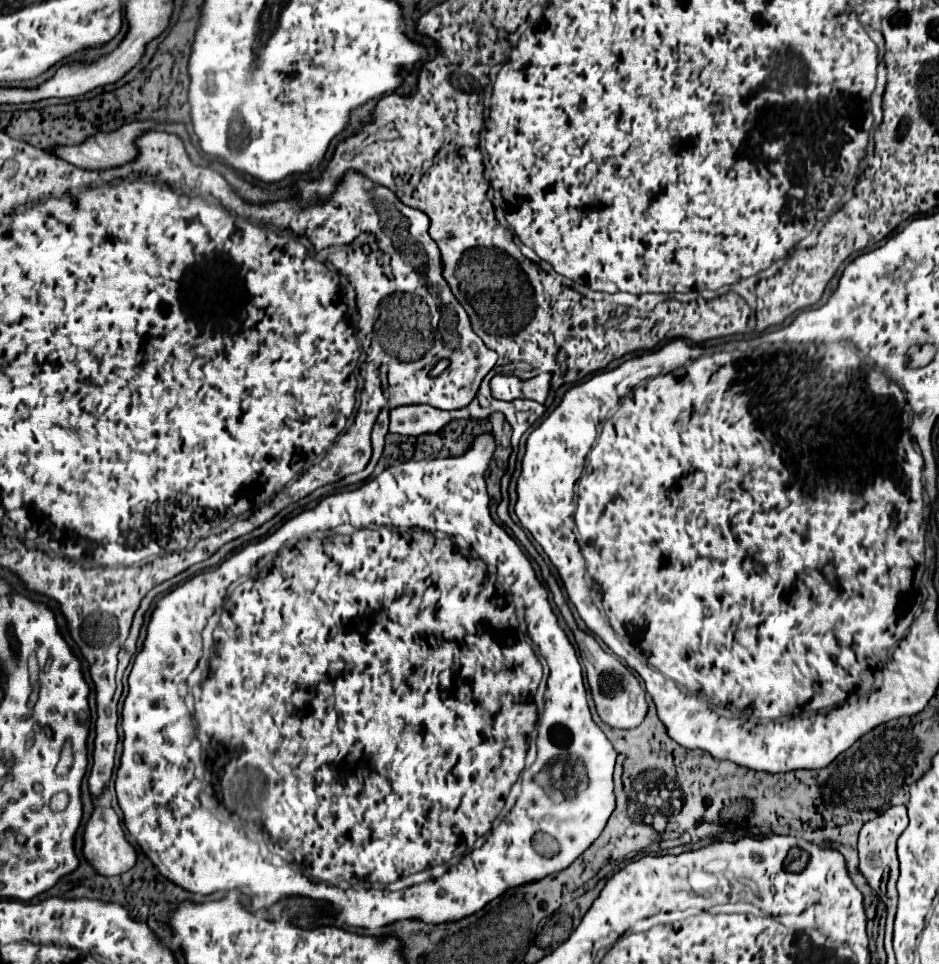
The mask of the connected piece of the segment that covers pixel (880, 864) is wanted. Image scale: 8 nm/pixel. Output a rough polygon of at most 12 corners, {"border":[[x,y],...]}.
{"border":[[904,805],[864,823],[860,871],[896,915],[896,839],[908,825]]}

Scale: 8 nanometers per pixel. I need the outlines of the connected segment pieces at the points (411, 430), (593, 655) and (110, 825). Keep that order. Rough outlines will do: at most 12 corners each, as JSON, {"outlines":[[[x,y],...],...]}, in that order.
{"outlines":[[[428,405],[390,411],[390,433],[438,433],[454,411]],[[564,617],[602,723],[634,729],[648,711],[640,681]],[[96,807],[82,853],[98,875],[136,863],[112,807]]]}

